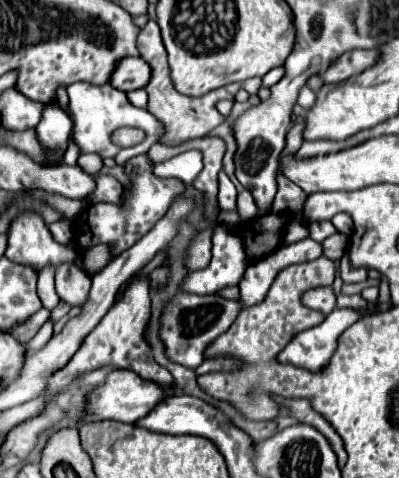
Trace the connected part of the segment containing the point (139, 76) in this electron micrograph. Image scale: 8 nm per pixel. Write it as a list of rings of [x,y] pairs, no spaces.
[[[125,58],[113,72],[111,86],[123,92],[145,88],[151,80],[151,68],[143,58]]]

